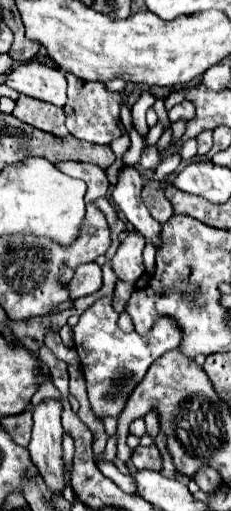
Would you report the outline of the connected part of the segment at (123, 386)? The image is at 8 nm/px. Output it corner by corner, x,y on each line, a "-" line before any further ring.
104,297
90,305
80,315
76,327
72,327
76,343
74,347
80,357
92,413
100,421
104,421
106,417
120,417
120,413
124,411
124,403
128,401
136,385
144,379
148,367
164,355
164,345
170,345
170,351
180,345
180,327
176,327
172,319
160,319
160,323
154,323
152,335
148,335
148,339
140,337
136,331
122,333
116,321
118,313
112,309
112,297

